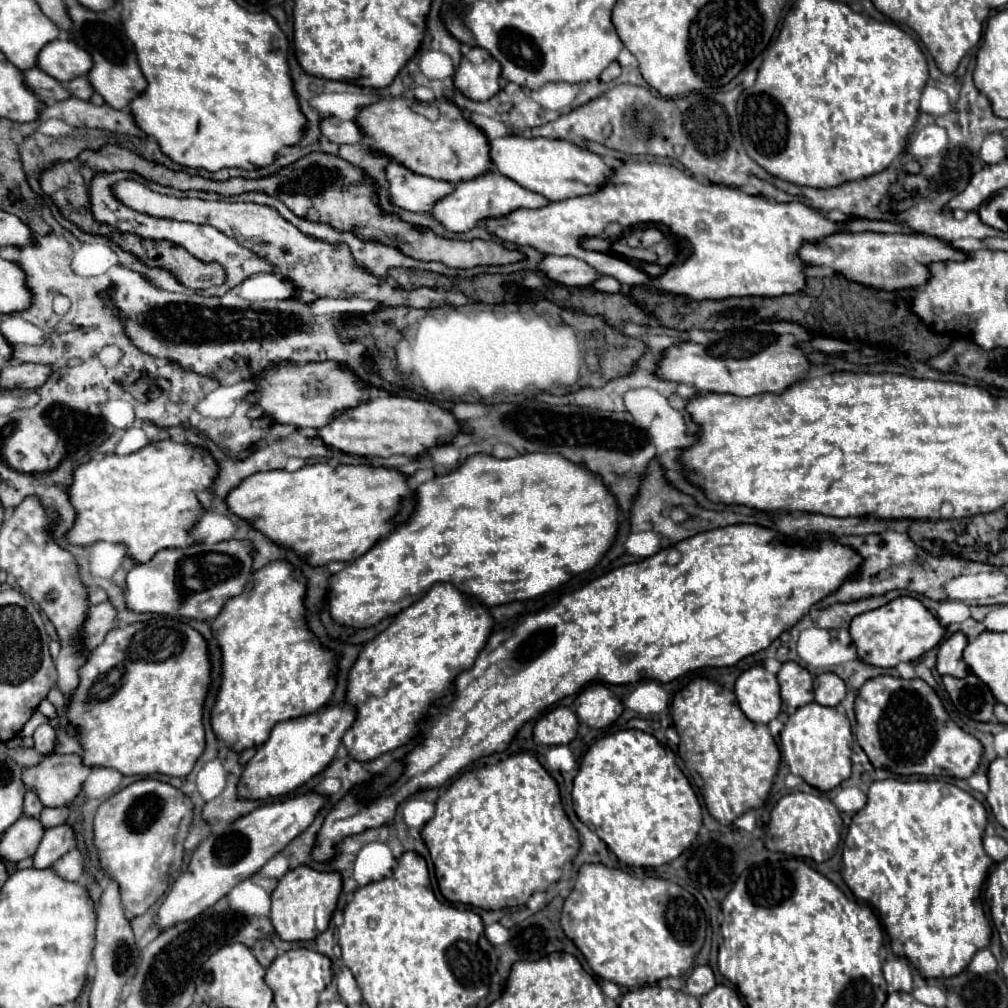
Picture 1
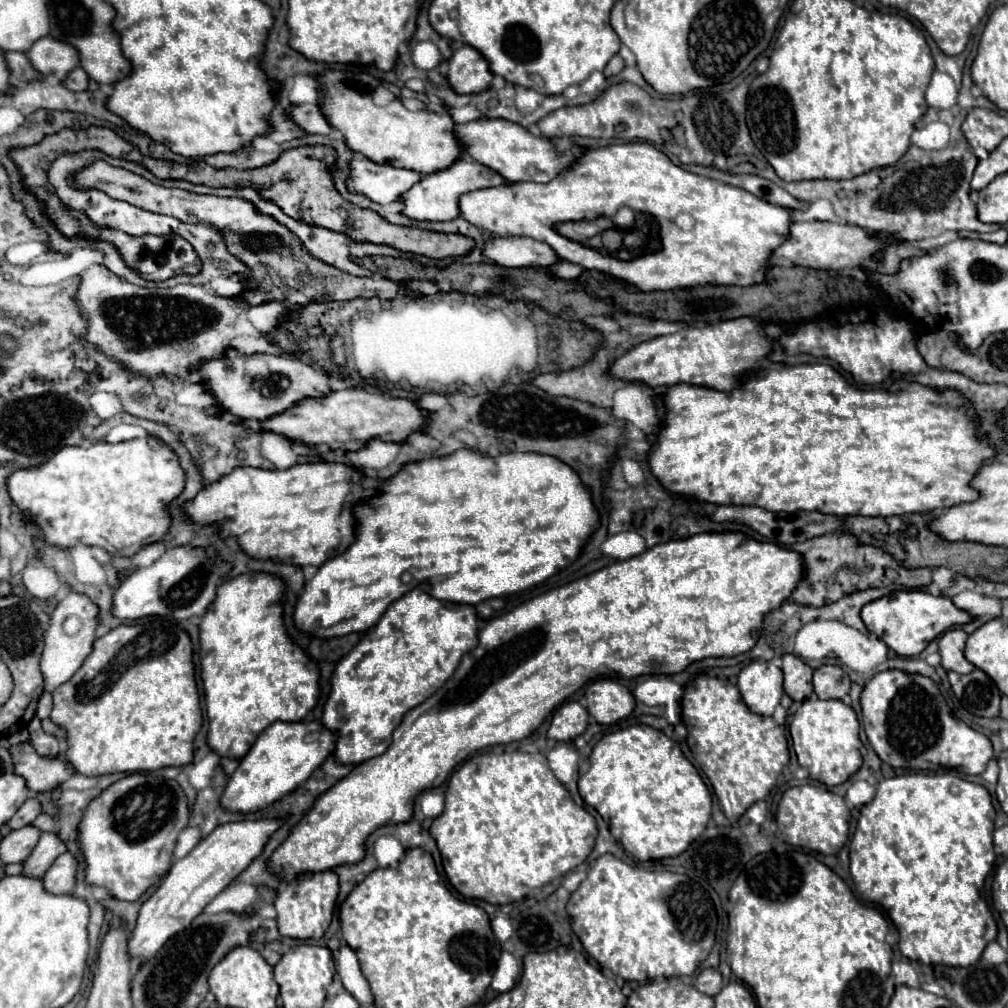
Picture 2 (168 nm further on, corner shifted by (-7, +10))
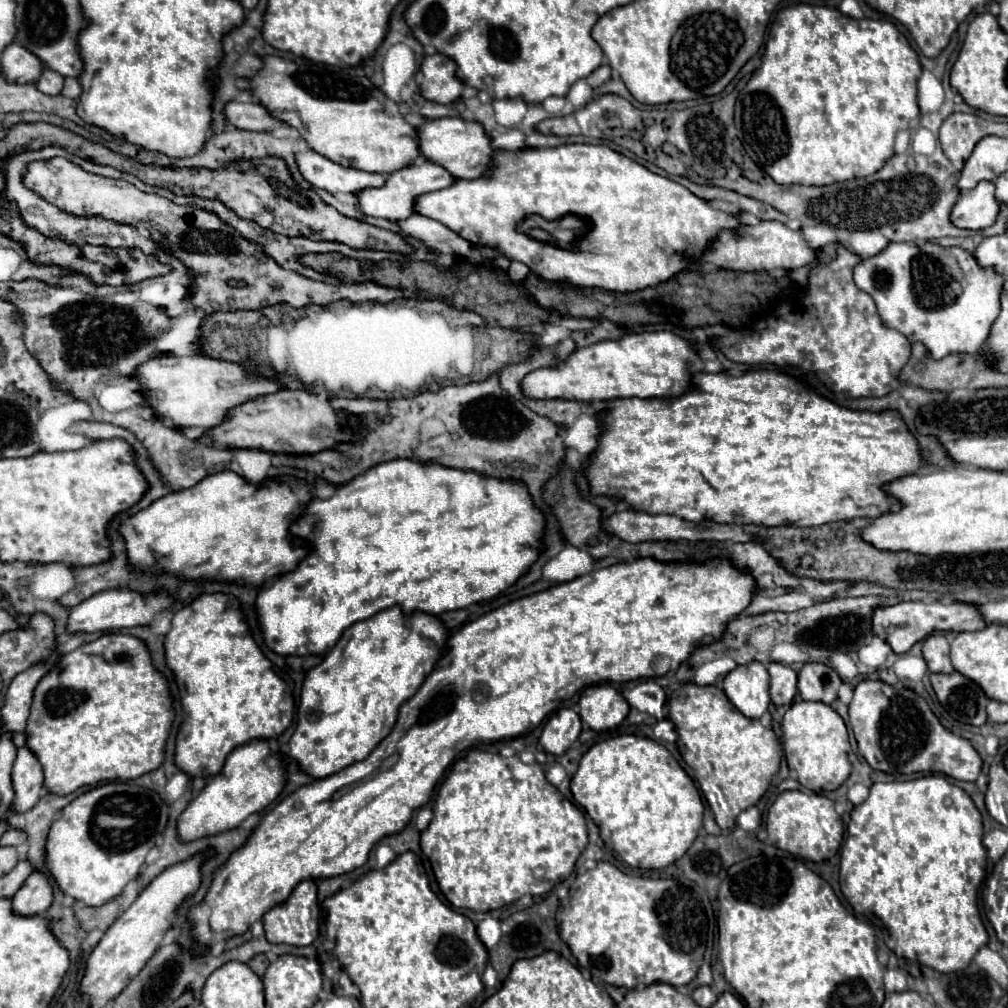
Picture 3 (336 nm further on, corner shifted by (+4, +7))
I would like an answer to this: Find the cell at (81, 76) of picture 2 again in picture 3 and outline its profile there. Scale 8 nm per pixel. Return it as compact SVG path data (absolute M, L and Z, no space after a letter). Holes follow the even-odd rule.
M44 69L42 75L38 77L38 81L34 83L38 91L46 93L46 95L58 95L62 91L62 85L64 85L64 77L58 75L56 71L50 71L50 69Z

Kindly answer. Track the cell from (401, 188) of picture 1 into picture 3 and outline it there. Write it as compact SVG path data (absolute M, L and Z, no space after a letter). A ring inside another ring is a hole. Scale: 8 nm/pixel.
M298 151L296 165L308 183L330 193L356 193L364 187L384 185L384 175L342 167L314 151Z

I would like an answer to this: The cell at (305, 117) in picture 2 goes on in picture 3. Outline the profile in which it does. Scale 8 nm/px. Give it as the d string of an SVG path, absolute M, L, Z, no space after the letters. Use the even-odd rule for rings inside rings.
M228 101L224 105L224 117L230 127L248 129L248 131L266 131L266 129L274 129L282 125L280 121L272 119L270 113L258 103Z

